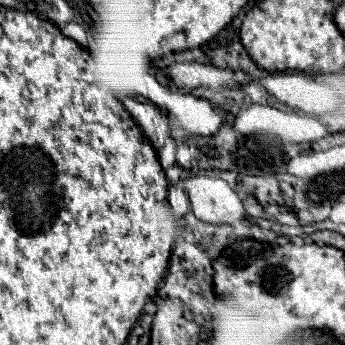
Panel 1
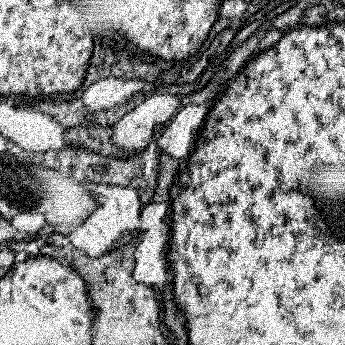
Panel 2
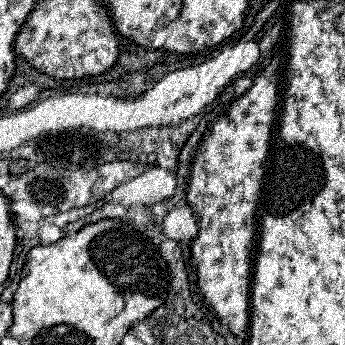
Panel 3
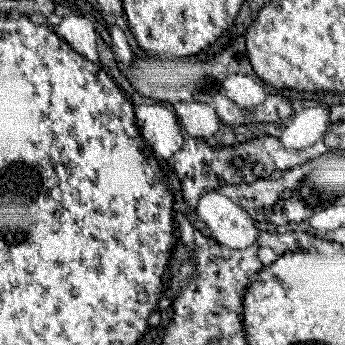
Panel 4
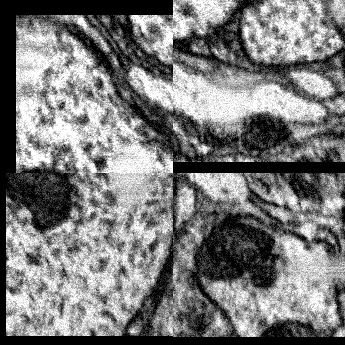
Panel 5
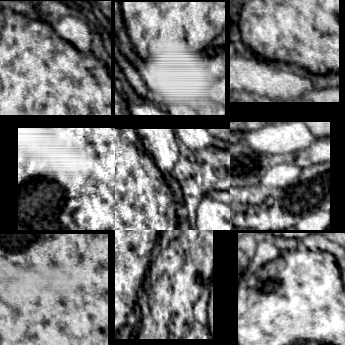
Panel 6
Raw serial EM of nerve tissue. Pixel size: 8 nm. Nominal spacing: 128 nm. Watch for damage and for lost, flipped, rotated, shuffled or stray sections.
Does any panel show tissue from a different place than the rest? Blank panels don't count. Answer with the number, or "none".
none

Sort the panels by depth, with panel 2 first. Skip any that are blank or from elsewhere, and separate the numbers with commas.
2, 4, 6, 1, 5, 3

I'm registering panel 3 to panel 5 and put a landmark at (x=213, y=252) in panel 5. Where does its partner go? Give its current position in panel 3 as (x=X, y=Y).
(x=144, y=266)

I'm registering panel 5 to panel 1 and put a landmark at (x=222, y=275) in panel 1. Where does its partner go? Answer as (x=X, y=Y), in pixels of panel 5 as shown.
(x=217, y=264)

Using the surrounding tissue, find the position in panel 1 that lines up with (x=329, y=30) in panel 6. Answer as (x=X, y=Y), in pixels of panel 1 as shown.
(x=331, y=38)

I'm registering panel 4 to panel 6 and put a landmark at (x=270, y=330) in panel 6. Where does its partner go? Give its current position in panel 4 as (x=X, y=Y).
(x=269, y=324)

